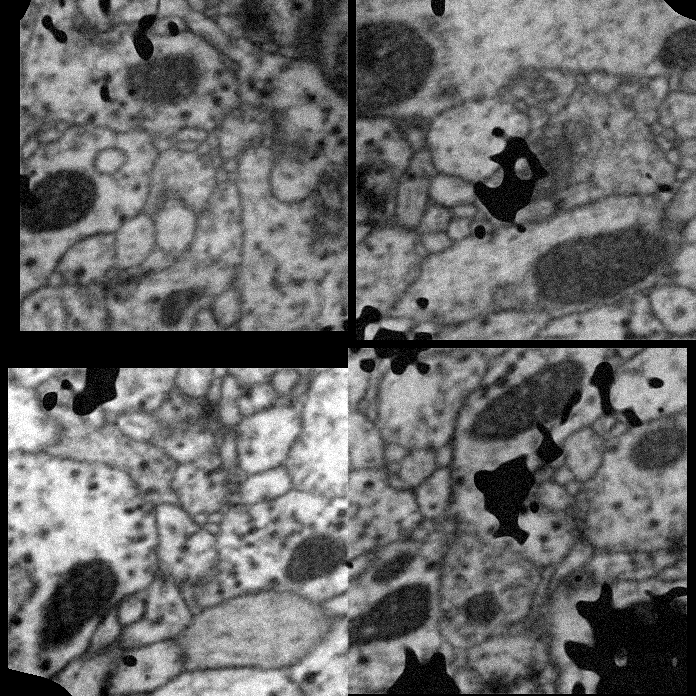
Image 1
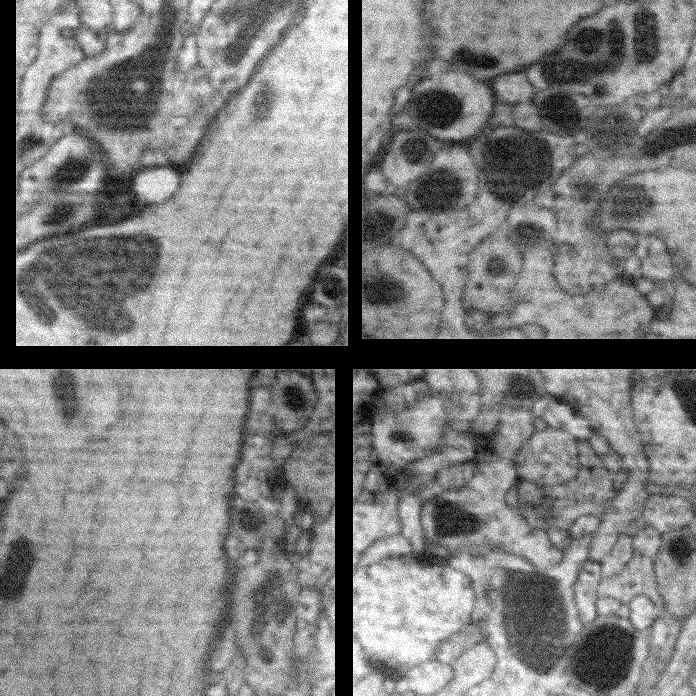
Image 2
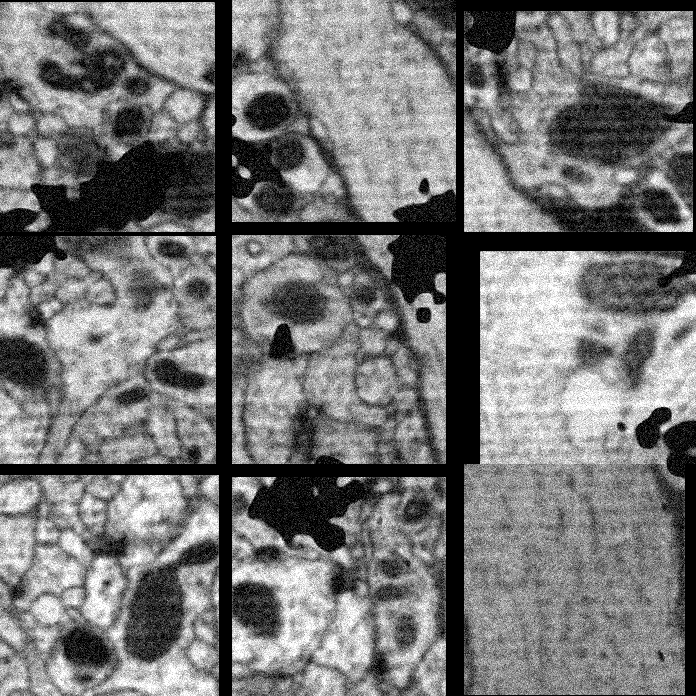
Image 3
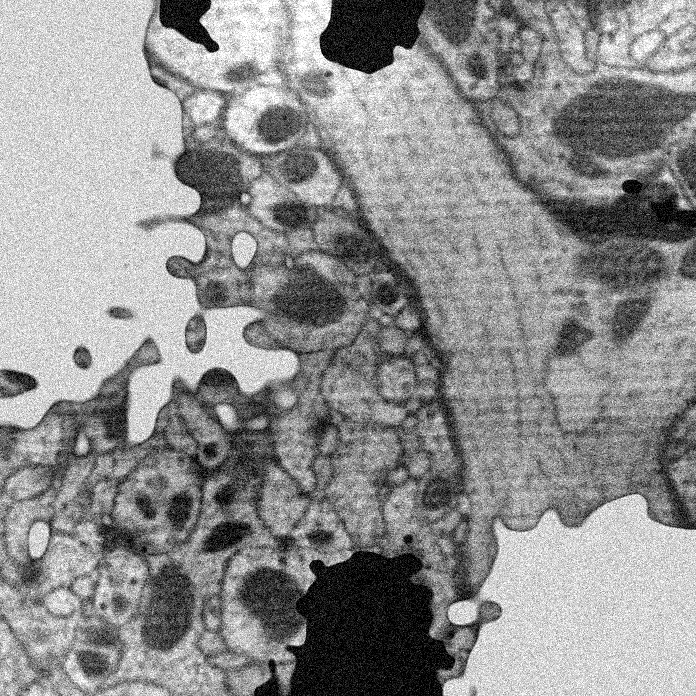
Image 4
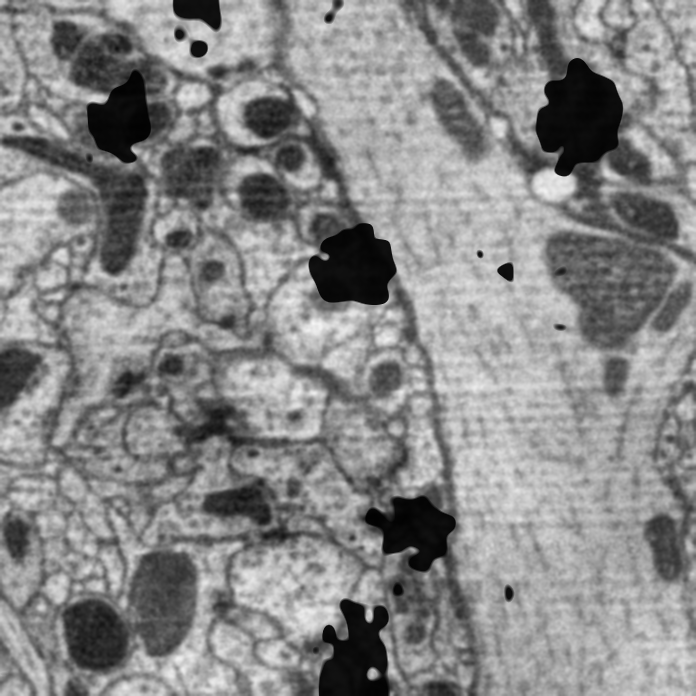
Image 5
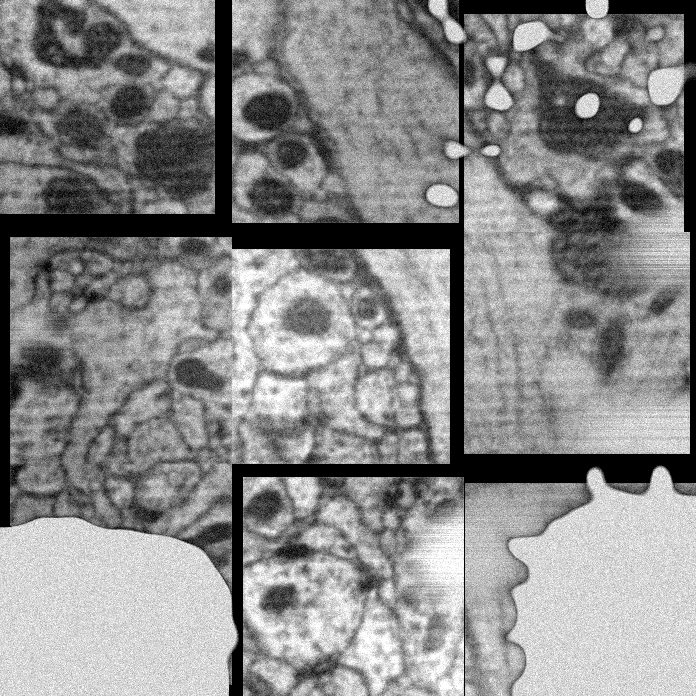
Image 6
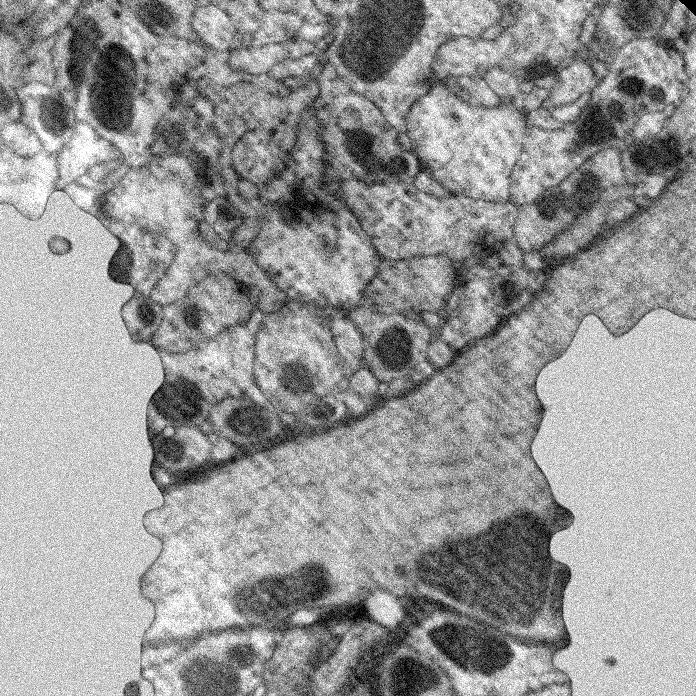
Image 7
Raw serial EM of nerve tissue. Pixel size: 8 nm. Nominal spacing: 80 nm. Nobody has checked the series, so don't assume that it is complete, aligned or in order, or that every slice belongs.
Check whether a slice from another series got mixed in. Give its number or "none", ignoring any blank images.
1

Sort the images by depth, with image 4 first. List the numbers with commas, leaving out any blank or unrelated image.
4, 3, 6, 2, 5, 7

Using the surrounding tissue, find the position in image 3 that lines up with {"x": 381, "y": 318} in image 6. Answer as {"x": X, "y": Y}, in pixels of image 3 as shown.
{"x": 377, "y": 303}

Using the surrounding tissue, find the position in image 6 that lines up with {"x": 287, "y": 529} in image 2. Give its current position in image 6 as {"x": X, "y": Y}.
{"x": 405, "y": 521}

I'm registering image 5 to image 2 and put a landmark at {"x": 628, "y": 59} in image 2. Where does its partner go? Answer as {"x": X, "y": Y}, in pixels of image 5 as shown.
{"x": 80, "y": 69}

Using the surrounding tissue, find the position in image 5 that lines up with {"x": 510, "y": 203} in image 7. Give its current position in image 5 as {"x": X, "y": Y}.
{"x": 370, "y": 565}

